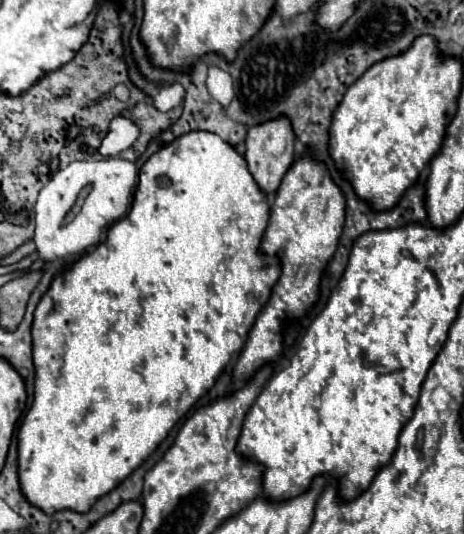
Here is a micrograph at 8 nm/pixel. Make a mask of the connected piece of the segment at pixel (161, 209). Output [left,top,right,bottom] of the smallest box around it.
[17,131,279,515]

